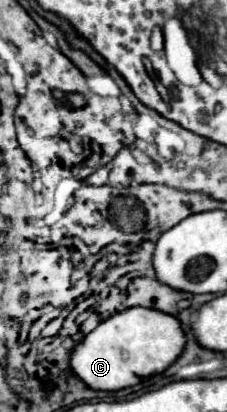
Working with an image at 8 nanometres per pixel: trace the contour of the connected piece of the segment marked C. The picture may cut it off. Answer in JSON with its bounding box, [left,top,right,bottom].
[69,308,185,390]

